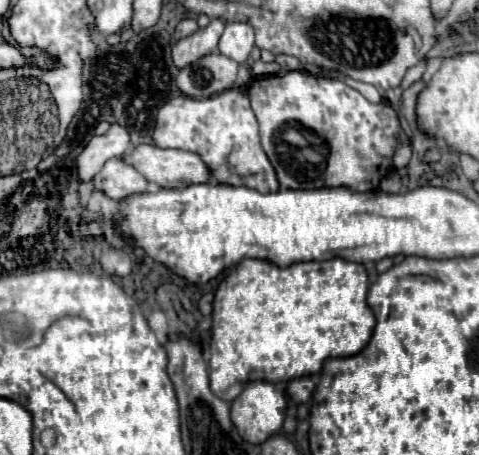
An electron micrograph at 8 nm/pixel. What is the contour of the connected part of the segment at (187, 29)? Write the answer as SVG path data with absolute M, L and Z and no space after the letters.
M187 18L187 20L181 20L181 22L177 24L175 38L185 38L185 36L193 34L197 28L199 28L199 26L197 26L197 22L195 22L195 20L191 20L191 18Z

